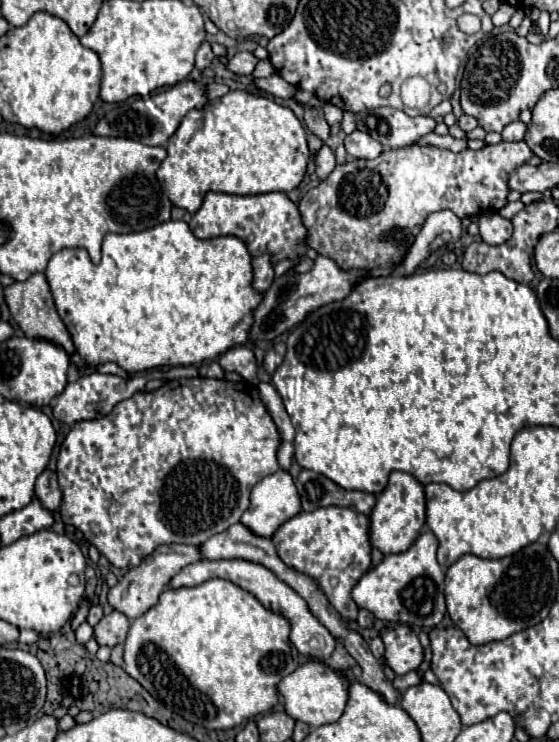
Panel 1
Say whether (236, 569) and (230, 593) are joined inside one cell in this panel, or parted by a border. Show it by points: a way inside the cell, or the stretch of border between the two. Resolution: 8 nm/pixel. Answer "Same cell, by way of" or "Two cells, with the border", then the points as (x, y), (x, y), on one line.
Two cells, with the border (205, 582), (216, 577), (230, 580), (237, 584), (237, 586), (241, 586), (243, 590), (251, 592), (253, 596), (257, 597), (257, 600)

